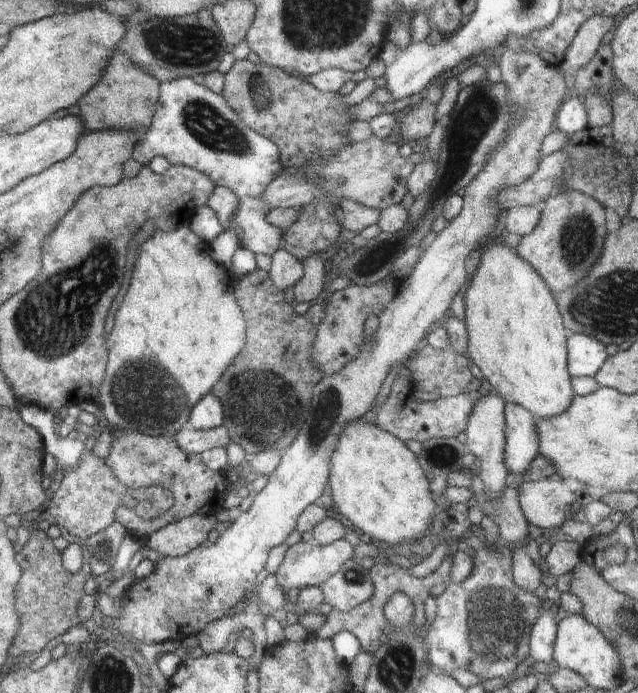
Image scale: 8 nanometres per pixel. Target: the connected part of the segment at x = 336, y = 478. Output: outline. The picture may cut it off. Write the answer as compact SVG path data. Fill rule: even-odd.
M370 415L356 418L344 428L337 444L336 450L330 458L330 476L328 478L330 492L335 502L335 509L342 516L346 516L357 530L361 531L364 538L373 538L380 544L402 544L408 540L417 540L422 537L424 530L434 518L434 508L438 500L430 492L430 483L416 455L406 446L402 440L393 434L376 426Z

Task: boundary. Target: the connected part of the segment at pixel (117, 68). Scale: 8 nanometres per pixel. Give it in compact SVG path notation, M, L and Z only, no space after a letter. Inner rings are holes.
M115 52L102 70L100 80L78 100L78 118L85 131L132 130L141 136L148 132L159 99L161 83L136 66L127 54Z

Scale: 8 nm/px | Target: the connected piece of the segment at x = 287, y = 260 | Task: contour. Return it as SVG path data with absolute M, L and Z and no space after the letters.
M278 249L272 254L269 278L276 289L292 288L303 275L303 264L286 249Z

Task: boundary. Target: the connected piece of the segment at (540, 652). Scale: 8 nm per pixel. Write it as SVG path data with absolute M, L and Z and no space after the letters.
M549 610L543 611L536 620L529 638L528 661L533 666L537 662L553 665L554 642L557 636L557 624L554 614Z

